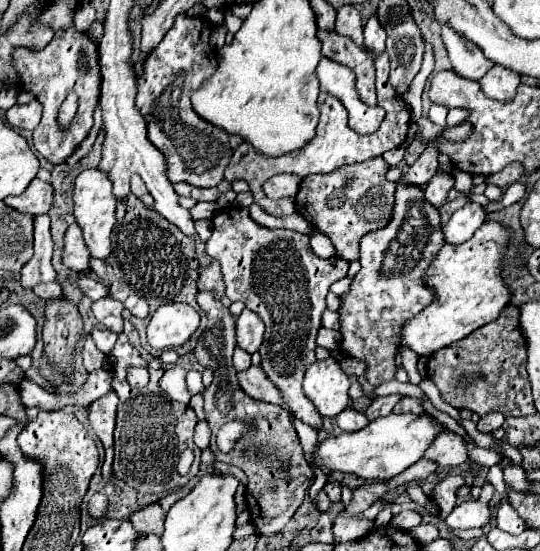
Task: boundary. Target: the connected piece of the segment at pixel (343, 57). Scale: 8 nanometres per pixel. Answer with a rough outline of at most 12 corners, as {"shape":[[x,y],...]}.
{"shape":[[318,31],[322,55],[356,73],[366,105],[376,105],[374,61],[350,37]]}

